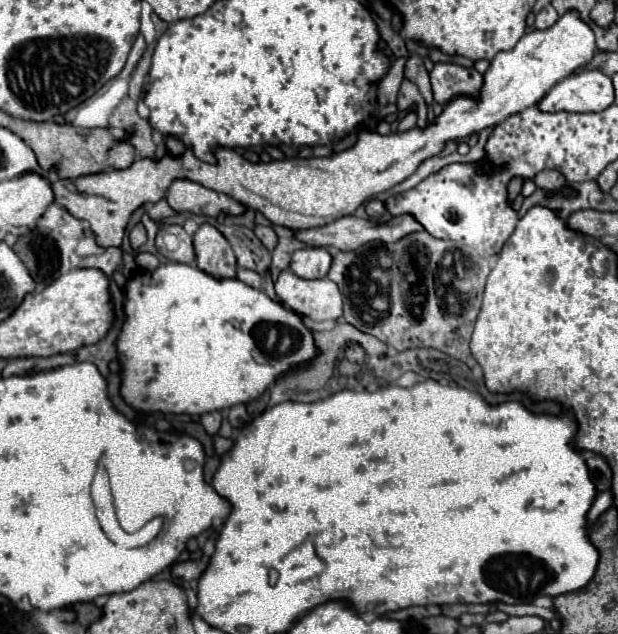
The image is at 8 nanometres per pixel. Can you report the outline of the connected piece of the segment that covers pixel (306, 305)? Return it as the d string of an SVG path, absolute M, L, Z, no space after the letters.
M282 270L274 282L280 302L312 320L336 320L342 316L342 294L330 278L304 280L292 270Z

